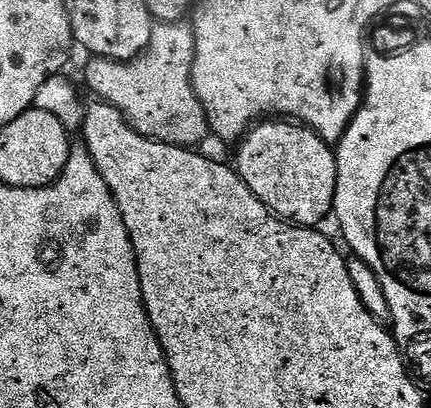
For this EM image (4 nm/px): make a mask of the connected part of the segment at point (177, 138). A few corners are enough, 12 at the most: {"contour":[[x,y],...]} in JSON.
{"contour":[[158,23],[133,63],[91,58],[93,98],[136,133],[194,149],[210,126],[194,29]]}

